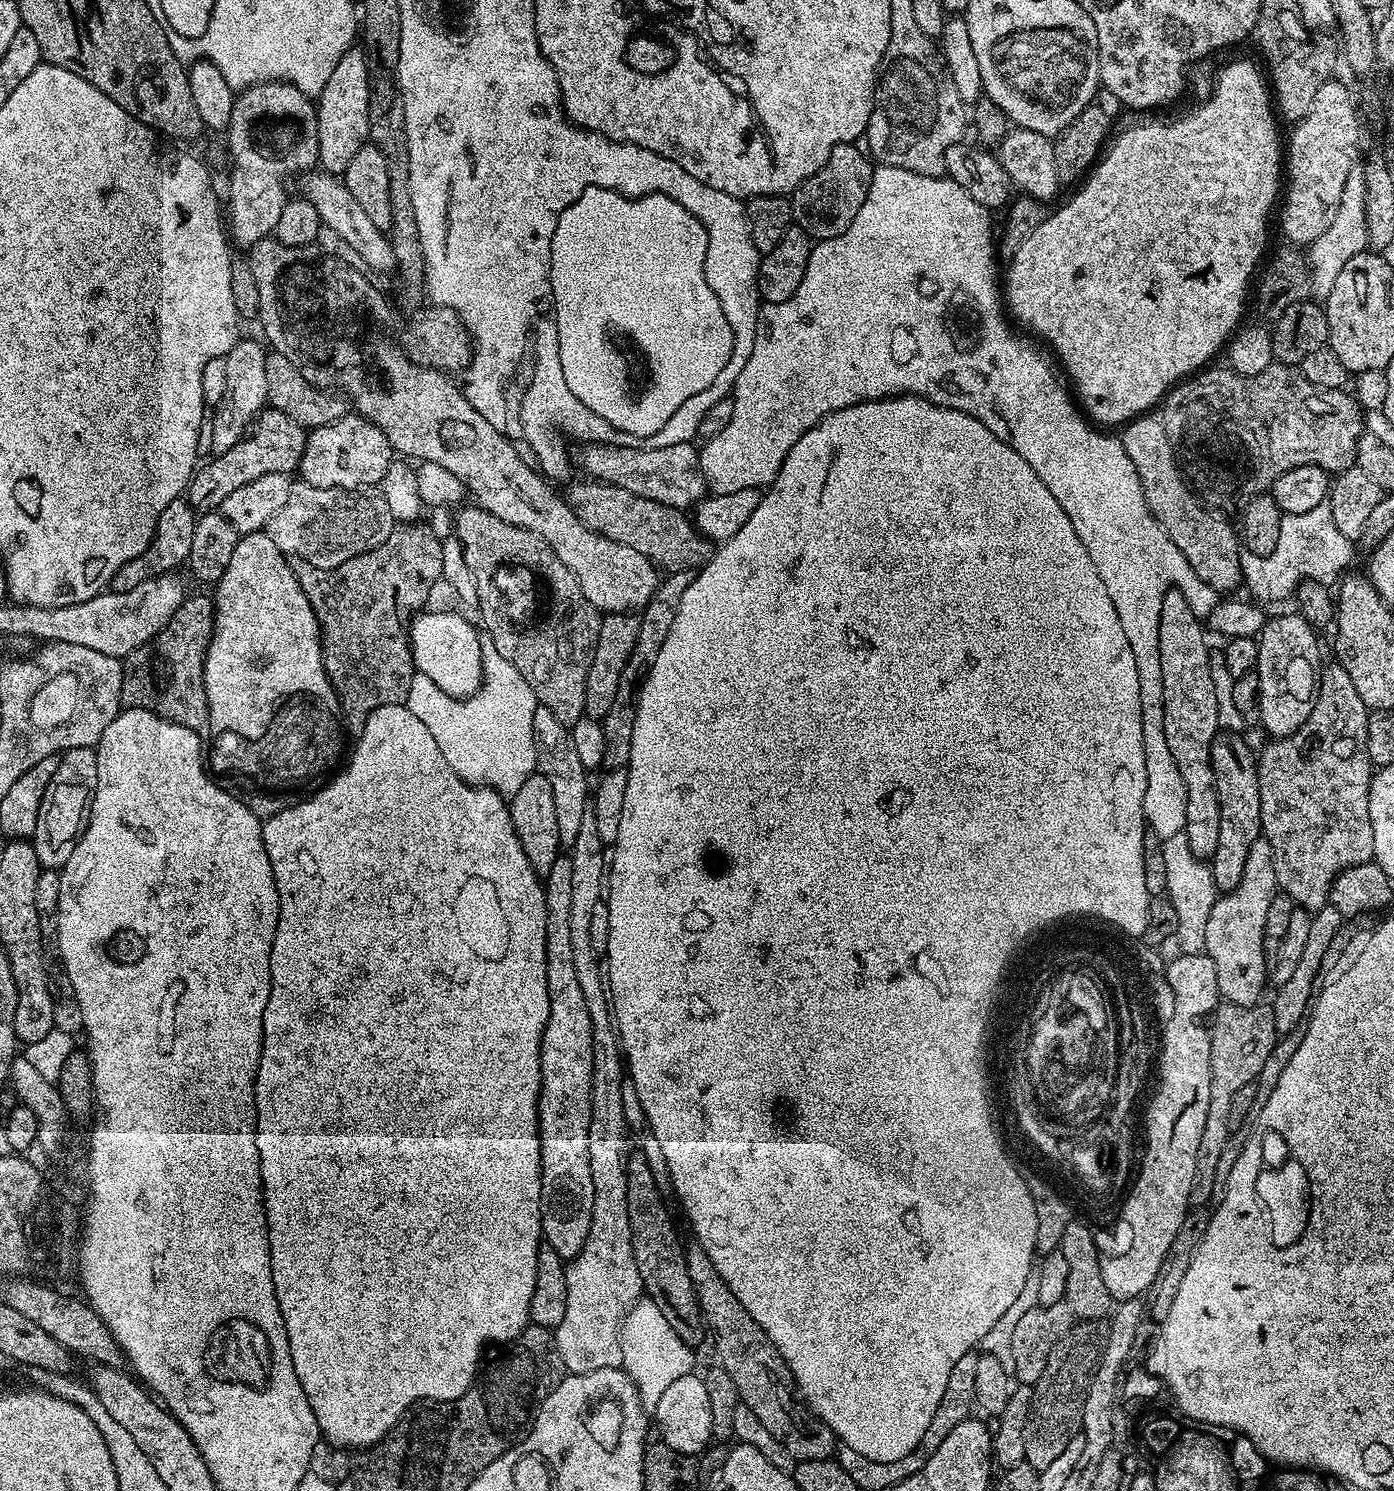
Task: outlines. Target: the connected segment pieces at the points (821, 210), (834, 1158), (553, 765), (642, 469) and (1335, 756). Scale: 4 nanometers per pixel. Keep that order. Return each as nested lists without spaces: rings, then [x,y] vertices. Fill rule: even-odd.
[[[855,143],[834,146],[834,150],[830,150],[830,158],[826,158],[826,162],[822,162],[822,166],[790,194],[795,227],[806,230],[813,241],[829,240],[842,234],[846,226],[854,222],[854,214],[862,210],[866,194],[870,194],[874,164],[863,147],[856,147],[860,146]]]
[[[889,396],[889,397],[888,397],[888,399],[887,399],[887,400],[871,400],[871,401],[870,401],[870,402],[862,402],[862,403],[861,403],[861,404],[855,404],[855,405],[854,405],[854,406],[850,406],[850,407],[849,407],[849,408],[843,408],[843,409],[842,409],[842,410],[838,410],[838,411],[837,411],[837,412],[832,412],[832,413],[830,413],[830,415],[828,415],[828,416],[823,416],[823,417],[822,417],[822,418],[821,418],[821,420],[819,420],[819,421],[818,421],[818,423],[816,423],[816,424],[815,424],[815,425],[814,425],[814,426],[813,426],[813,427],[812,427],[812,428],[811,428],[811,429],[810,429],[810,430],[806,430],[806,434],[802,434],[802,438],[798,438],[798,442],[794,442],[794,446],[793,446],[793,447],[792,447],[792,449],[791,449],[791,450],[790,450],[790,454],[786,454],[786,458],[785,458],[785,459],[784,459],[784,461],[783,461],[783,462],[782,462],[782,466],[781,466],[781,467],[780,467],[780,469],[779,469],[779,470],[778,470],[778,474],[777,474],[777,475],[776,475],[776,479],[775,479],[775,481],[774,481],[774,483],[773,483],[773,484],[772,484],[772,485],[771,485],[771,487],[769,487],[769,488],[768,488],[768,489],[767,489],[767,491],[765,491],[765,492],[764,492],[764,493],[763,493],[763,495],[761,495],[761,498],[760,498],[760,501],[759,501],[759,502],[758,502],[758,510],[754,510],[754,514],[750,514],[750,518],[749,518],[749,520],[748,520],[748,521],[747,521],[747,522],[746,522],[746,526],[742,526],[742,530],[738,530],[738,534],[734,534],[734,538],[730,538],[730,539],[729,539],[729,540],[726,540],[726,541],[723,541],[723,543],[721,543],[721,544],[720,544],[720,545],[719,545],[719,547],[717,547],[717,548],[716,548],[716,549],[715,549],[715,551],[713,551],[713,553],[712,553],[712,557],[711,557],[711,558],[710,558],[710,559],[709,559],[709,560],[708,560],[708,562],[707,562],[707,564],[705,564],[705,565],[704,565],[704,567],[703,567],[703,568],[701,568],[701,569],[699,569],[699,571],[697,571],[697,572],[696,572],[696,577],[695,577],[695,578],[694,578],[694,582],[690,582],[690,586],[689,586],[689,587],[688,587],[688,589],[687,589],[687,590],[686,590],[686,594],[682,594],[682,606],[678,606],[678,614],[677,614],[677,615],[676,615],[676,616],[675,616],[675,618],[674,618],[674,626],[670,626],[670,634],[669,634],[669,636],[668,636],[668,637],[667,637],[667,638],[666,638],[666,642],[662,642],[662,650],[658,650],[658,658],[654,658],[654,668],[651,668],[651,670],[650,670],[650,671],[649,671],[649,672],[648,672],[648,677],[646,677],[646,678],[645,678],[645,679],[644,679],[644,682],[643,682],[643,684],[641,684],[641,685],[640,685],[640,691],[639,691],[639,693],[638,693],[638,703],[637,703],[637,705],[636,705],[636,714],[637,714],[637,715],[636,715],[636,717],[635,717],[635,718],[634,718],[634,742],[633,742],[633,743],[632,743],[632,745],[631,745],[631,746],[630,746],[630,758],[629,758],[629,759],[628,759],[628,763],[627,763],[627,765],[626,765],[626,767],[627,767],[627,769],[628,769],[628,771],[629,771],[629,774],[628,774],[628,781],[627,781],[627,782],[626,782],[626,806],[622,806],[622,823],[621,823],[621,825],[620,825],[620,829],[619,829],[619,830],[618,830],[618,838],[617,838],[617,839],[616,839],[616,843],[615,843],[615,845],[614,845],[614,851],[616,851],[616,853],[614,853],[614,854],[613,854],[613,856],[612,856],[612,853],[611,853],[611,856],[610,856],[610,867],[609,867],[609,868],[608,868],[608,869],[607,869],[607,872],[606,872],[606,901],[607,901],[607,903],[608,903],[608,908],[609,908],[609,946],[608,946],[608,948],[607,948],[607,949],[606,949],[606,987],[607,987],[607,989],[608,989],[608,991],[609,991],[609,993],[610,993],[610,1003],[611,1003],[611,1006],[612,1006],[612,1015],[613,1015],[613,1017],[614,1017],[614,1023],[615,1023],[615,1026],[616,1026],[616,1031],[617,1031],[617,1033],[618,1033],[618,1035],[619,1035],[619,1038],[620,1038],[620,1047],[621,1047],[621,1049],[622,1049],[622,1055],[623,1055],[623,1058],[624,1058],[624,1062],[625,1062],[625,1065],[626,1065],[626,1076],[627,1076],[627,1079],[628,1079],[628,1080],[629,1080],[629,1081],[630,1081],[630,1088],[631,1088],[631,1091],[632,1091],[632,1088],[633,1088],[633,1090],[634,1090],[634,1091],[636,1091],[636,1100],[637,1100],[637,1102],[638,1102],[638,1103],[640,1103],[640,1108],[641,1108],[641,1110],[642,1110],[642,1111],[644,1111],[644,1120],[645,1120],[645,1122],[646,1122],[646,1123],[648,1123],[648,1128],[649,1128],[649,1130],[650,1130],[650,1131],[652,1131],[652,1136],[653,1136],[653,1138],[654,1138],[654,1139],[656,1139],[656,1148],[657,1148],[657,1150],[658,1150],[658,1151],[660,1151],[660,1156],[661,1156],[661,1158],[662,1158],[662,1159],[664,1159],[664,1164],[665,1164],[665,1166],[666,1166],[666,1167],[668,1167],[668,1176],[669,1176],[669,1178],[670,1178],[670,1179],[672,1179],[672,1188],[673,1188],[673,1190],[674,1190],[674,1191],[676,1191],[676,1196],[677,1196],[677,1198],[678,1198],[678,1199],[680,1199],[680,1204],[681,1204],[681,1206],[682,1206],[682,1207],[684,1207],[684,1216],[685,1216],[685,1218],[686,1218],[686,1219],[688,1219],[688,1224],[689,1224],[689,1226],[690,1226],[690,1227],[692,1227],[692,1232],[693,1232],[693,1234],[694,1234],[694,1235],[696,1235],[696,1236],[694,1236],[694,1240],[695,1240],[695,1243],[697,1243],[697,1244],[699,1244],[699,1246],[700,1246],[700,1247],[701,1247],[701,1248],[702,1248],[702,1250],[704,1250],[704,1251],[705,1251],[705,1252],[706,1252],[706,1254],[707,1254],[707,1255],[708,1255],[708,1256],[709,1256],[709,1258],[710,1258],[710,1262],[712,1262],[712,1263],[713,1263],[713,1264],[714,1264],[714,1269],[715,1269],[715,1270],[717,1270],[717,1274],[719,1274],[719,1275],[720,1275],[720,1276],[721,1276],[721,1278],[722,1278],[722,1281],[723,1281],[723,1282],[726,1282],[726,1286],[728,1286],[728,1287],[729,1287],[729,1289],[730,1289],[730,1290],[731,1290],[731,1291],[732,1291],[732,1293],[733,1293],[733,1294],[734,1294],[734,1298],[738,1298],[738,1302],[742,1302],[742,1306],[746,1306],[746,1310],[747,1310],[747,1312],[748,1312],[748,1313],[749,1313],[749,1314],[750,1314],[750,1318],[754,1318],[754,1322],[758,1322],[758,1326],[762,1326],[762,1330],[763,1330],[763,1331],[764,1331],[764,1333],[765,1333],[765,1334],[766,1334],[766,1338],[770,1338],[770,1342],[774,1342],[774,1346],[775,1346],[775,1347],[776,1347],[776,1349],[777,1349],[777,1350],[778,1350],[778,1354],[782,1354],[782,1358],[783,1358],[783,1359],[784,1359],[784,1361],[785,1361],[785,1362],[786,1362],[786,1366],[787,1366],[787,1367],[788,1367],[788,1369],[789,1369],[789,1370],[790,1370],[790,1374],[791,1374],[791,1375],[792,1375],[792,1382],[793,1382],[793,1385],[794,1385],[794,1387],[795,1387],[795,1389],[796,1389],[796,1391],[797,1391],[797,1393],[799,1393],[799,1395],[800,1395],[800,1396],[801,1396],[801,1397],[802,1397],[802,1400],[803,1400],[803,1403],[804,1403],[804,1404],[805,1404],[805,1405],[807,1405],[807,1407],[809,1407],[809,1408],[811,1408],[811,1410],[812,1410],[812,1412],[813,1412],[813,1414],[814,1414],[814,1415],[815,1415],[815,1416],[816,1416],[816,1417],[817,1417],[817,1418],[819,1418],[819,1420],[821,1420],[821,1421],[822,1421],[822,1422],[826,1422],[826,1426],[830,1426],[830,1430],[831,1430],[831,1431],[832,1431],[832,1432],[833,1432],[833,1433],[834,1433],[834,1434],[835,1434],[835,1436],[836,1436],[836,1438],[837,1438],[837,1441],[839,1441],[839,1443],[842,1443],[842,1444],[845,1444],[845,1445],[846,1445],[846,1446],[850,1446],[850,1450],[858,1450],[858,1454],[862,1454],[862,1455],[863,1455],[863,1456],[864,1456],[864,1457],[865,1457],[865,1458],[870,1458],[870,1459],[871,1459],[871,1460],[872,1460],[872,1461],[873,1461],[873,1462],[898,1462],[898,1458],[906,1458],[906,1454],[910,1454],[910,1450],[914,1450],[914,1449],[915,1449],[915,1448],[917,1448],[917,1446],[919,1446],[919,1444],[920,1444],[920,1443],[921,1443],[921,1442],[922,1442],[922,1434],[926,1434],[926,1426],[930,1426],[930,1418],[934,1418],[934,1410],[938,1410],[938,1402],[942,1402],[942,1394],[943,1394],[943,1393],[944,1393],[944,1391],[945,1391],[945,1390],[946,1390],[946,1382],[950,1382],[950,1370],[954,1370],[954,1366],[955,1366],[955,1365],[956,1365],[956,1363],[957,1363],[957,1362],[958,1362],[958,1358],[962,1358],[962,1354],[966,1354],[966,1353],[967,1353],[967,1352],[970,1352],[970,1351],[973,1351],[973,1349],[975,1349],[975,1348],[976,1348],[976,1347],[977,1347],[977,1346],[976,1346],[976,1345],[975,1345],[975,1344],[976,1344],[976,1343],[978,1343],[978,1342],[979,1342],[979,1340],[980,1340],[980,1339],[982,1339],[982,1338],[984,1338],[984,1339],[985,1339],[985,1337],[987,1337],[987,1336],[988,1336],[988,1335],[989,1335],[989,1332],[990,1332],[990,1330],[991,1330],[991,1327],[992,1327],[992,1326],[994,1326],[994,1324],[995,1324],[995,1323],[996,1323],[996,1322],[998,1322],[998,1318],[1002,1318],[1002,1314],[1004,1314],[1004,1313],[1005,1313],[1005,1311],[1006,1311],[1006,1310],[1007,1310],[1007,1309],[1009,1309],[1009,1307],[1010,1307],[1010,1306],[1011,1306],[1011,1305],[1013,1305],[1013,1301],[1015,1301],[1015,1300],[1016,1300],[1016,1299],[1018,1299],[1018,1298],[1019,1298],[1019,1296],[1023,1296],[1023,1295],[1025,1295],[1025,1292],[1026,1292],[1026,1289],[1024,1289],[1024,1287],[1026,1287],[1026,1286],[1027,1286],[1027,1284],[1028,1284],[1028,1287],[1029,1287],[1029,1284],[1030,1284],[1030,1277],[1031,1277],[1031,1276],[1032,1276],[1032,1275],[1033,1275],[1033,1272],[1034,1272],[1034,1261],[1035,1261],[1035,1260],[1036,1260],[1036,1259],[1037,1259],[1037,1256],[1038,1256],[1038,1253],[1037,1253],[1037,1251],[1036,1251],[1036,1246],[1035,1246],[1035,1238],[1036,1238],[1036,1220],[1035,1220],[1035,1219],[1034,1219],[1034,1209],[1032,1209],[1032,1204],[1028,1204],[1028,1191],[1027,1191],[1027,1190],[1026,1190],[1026,1185],[1025,1185],[1025,1184],[1020,1184],[1020,1180],[1019,1180],[1019,1178],[1018,1178],[1018,1177],[1017,1177],[1017,1176],[1016,1176],[1016,1172],[1012,1172],[1012,1168],[1011,1168],[1011,1166],[1010,1166],[1010,1161],[1009,1161],[1009,1160],[1004,1160],[1004,1155],[1002,1155],[1002,1146],[998,1146],[998,1145],[996,1145],[996,1139],[994,1139],[994,1130],[993,1130],[993,1129],[992,1129],[992,1128],[988,1128],[988,1119],[986,1119],[986,1118],[985,1118],[985,1117],[984,1117],[984,1111],[983,1111],[983,1110],[982,1110],[982,1098],[983,1098],[983,1096],[984,1096],[984,1079],[983,1079],[983,1078],[982,1078],[982,1058],[981,1058],[981,1056],[980,1056],[980,1031],[982,1031],[982,1030],[983,1030],[983,1029],[984,1029],[984,1012],[988,1012],[988,999],[990,999],[990,998],[991,998],[991,997],[992,997],[992,984],[996,984],[996,976],[1000,976],[1000,964],[1004,964],[1004,956],[1008,956],[1008,951],[1010,951],[1010,949],[1012,949],[1012,944],[1016,944],[1016,940],[1020,940],[1020,936],[1024,936],[1024,932],[1028,932],[1028,928],[1034,928],[1034,927],[1036,927],[1036,926],[1038,926],[1038,925],[1039,925],[1039,924],[1041,924],[1041,923],[1042,923],[1042,922],[1043,922],[1043,920],[1053,920],[1053,918],[1055,918],[1055,917],[1056,917],[1056,916],[1064,916],[1064,912],[1100,912],[1100,916],[1108,916],[1108,920],[1116,920],[1116,924],[1117,924],[1117,925],[1118,925],[1118,926],[1123,926],[1123,928],[1128,928],[1128,932],[1138,932],[1138,933],[1139,933],[1139,934],[1141,934],[1141,935],[1142,935],[1142,936],[1143,936],[1143,935],[1144,935],[1144,933],[1142,933],[1142,932],[1141,932],[1141,930],[1140,930],[1140,928],[1143,928],[1143,929],[1144,929],[1144,930],[1146,930],[1146,922],[1147,922],[1147,921],[1148,921],[1148,903],[1149,903],[1149,901],[1150,901],[1150,897],[1149,897],[1149,896],[1148,896],[1148,894],[1147,894],[1147,892],[1146,892],[1146,885],[1145,885],[1145,871],[1144,871],[1144,869],[1143,869],[1143,838],[1144,838],[1144,836],[1145,836],[1145,833],[1146,833],[1146,825],[1145,825],[1145,823],[1144,823],[1144,799],[1145,799],[1145,798],[1146,798],[1146,750],[1145,750],[1145,749],[1144,749],[1144,747],[1143,747],[1143,746],[1142,746],[1142,694],[1138,694],[1138,669],[1137,669],[1137,668],[1135,668],[1135,667],[1134,667],[1134,654],[1133,654],[1133,653],[1132,653],[1132,652],[1131,652],[1131,650],[1130,650],[1130,642],[1126,642],[1126,634],[1125,634],[1125,633],[1124,633],[1124,631],[1123,631],[1123,630],[1122,630],[1122,622],[1118,622],[1118,610],[1114,610],[1114,602],[1110,602],[1110,593],[1108,593],[1108,592],[1107,592],[1107,590],[1106,590],[1106,585],[1104,585],[1104,584],[1103,584],[1103,583],[1102,583],[1102,578],[1098,578],[1098,570],[1094,570],[1094,562],[1090,562],[1090,554],[1086,554],[1086,546],[1082,546],[1082,538],[1078,538],[1078,530],[1074,530],[1074,522],[1070,522],[1070,518],[1069,518],[1069,517],[1068,517],[1068,515],[1067,515],[1067,514],[1066,514],[1066,510],[1062,510],[1062,506],[1058,506],[1058,498],[1054,498],[1054,494],[1050,494],[1050,490],[1046,490],[1046,486],[1042,486],[1042,482],[1041,482],[1041,481],[1040,481],[1040,479],[1039,479],[1039,478],[1038,478],[1038,474],[1034,474],[1034,470],[1030,470],[1030,466],[1029,466],[1029,464],[1028,464],[1028,463],[1027,463],[1027,462],[1026,462],[1026,458],[1022,458],[1022,454],[1018,454],[1018,453],[1017,453],[1017,452],[1015,452],[1015,450],[1013,450],[1013,448],[1011,448],[1011,446],[1009,446],[1009,444],[1007,444],[1007,443],[1006,443],[1006,442],[1002,442],[1002,441],[1001,441],[1001,440],[999,440],[999,439],[998,439],[998,437],[996,437],[996,436],[995,436],[995,435],[994,435],[994,434],[990,434],[990,430],[986,430],[986,426],[982,426],[982,422],[978,422],[978,418],[974,418],[974,417],[973,417],[973,416],[971,416],[971,415],[970,415],[970,414],[966,414],[966,413],[965,413],[965,412],[963,412],[963,411],[962,411],[962,410],[954,410],[954,409],[953,409],[953,408],[943,408],[943,407],[942,407],[942,406],[938,406],[938,405],[937,405],[937,404],[932,404],[932,403],[931,403],[931,402],[930,402],[930,401],[929,401],[929,400],[923,400],[923,398],[922,398],[922,397],[920,397],[920,396]]]
[[[537,707],[534,714],[534,742],[536,743],[536,767],[539,775],[550,778],[550,786],[554,790],[558,838],[561,845],[571,846],[574,838],[578,838],[578,830],[582,826],[582,814],[590,810],[589,773],[582,766],[582,758],[578,758],[569,725],[563,720],[554,718],[550,710],[542,707]]]
[[[689,442],[687,444],[675,444],[674,446],[658,446],[657,448],[613,448],[611,446],[603,446],[604,448],[592,448],[596,446],[588,446],[584,452],[584,468],[589,472],[591,479],[596,482],[603,482],[605,484],[613,484],[622,490],[630,490],[630,494],[638,494],[642,498],[650,498],[650,502],[662,502],[662,506],[670,506],[671,508],[678,508],[681,510],[691,509],[693,506],[700,503],[706,496],[706,485],[704,483],[704,475],[700,469],[700,454],[695,443]]]
[[[1339,662],[1325,667],[1320,674],[1320,693],[1314,702],[1314,710],[1310,710],[1310,718],[1294,734],[1269,739],[1268,745],[1258,756],[1256,769],[1258,770],[1258,786],[1260,787],[1260,805],[1262,806],[1262,818],[1260,819],[1260,830],[1263,839],[1270,842],[1270,850],[1274,854],[1274,878],[1277,889],[1283,895],[1291,898],[1293,905],[1304,910],[1319,910],[1329,903],[1332,883],[1334,878],[1342,870],[1346,870],[1355,864],[1371,864],[1376,854],[1376,843],[1374,842],[1374,826],[1370,826],[1370,786],[1374,775],[1374,765],[1370,758],[1370,750],[1366,746],[1368,737],[1368,717],[1370,710],[1358,698],[1358,690],[1354,690],[1354,682],[1350,682],[1350,674]]]

